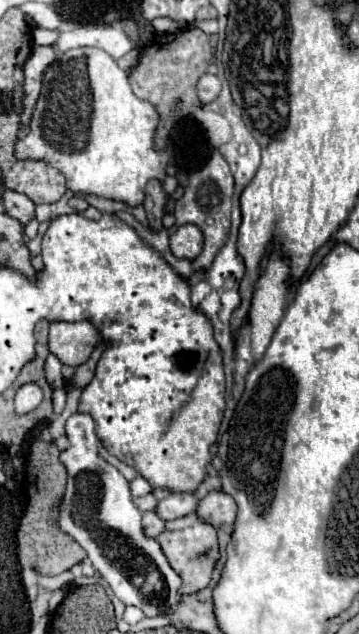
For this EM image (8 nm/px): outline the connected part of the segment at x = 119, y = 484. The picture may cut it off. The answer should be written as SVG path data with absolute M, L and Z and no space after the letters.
M74 413L66 421L66 435L70 439L70 447L66 451L62 451L60 459L68 469L68 485L66 485L62 503L60 503L58 529L62 533L70 535L86 551L94 569L108 581L114 595L124 605L136 605L148 617L168 613L172 603L176 603L176 599L178 599L180 577L168 565L168 559L164 557L160 543L144 533L142 511L136 507L136 503L132 499L128 481L122 477L122 473L116 467L112 467L110 463L106 463L98 457L98 437L94 433L94 419L86 413Z

